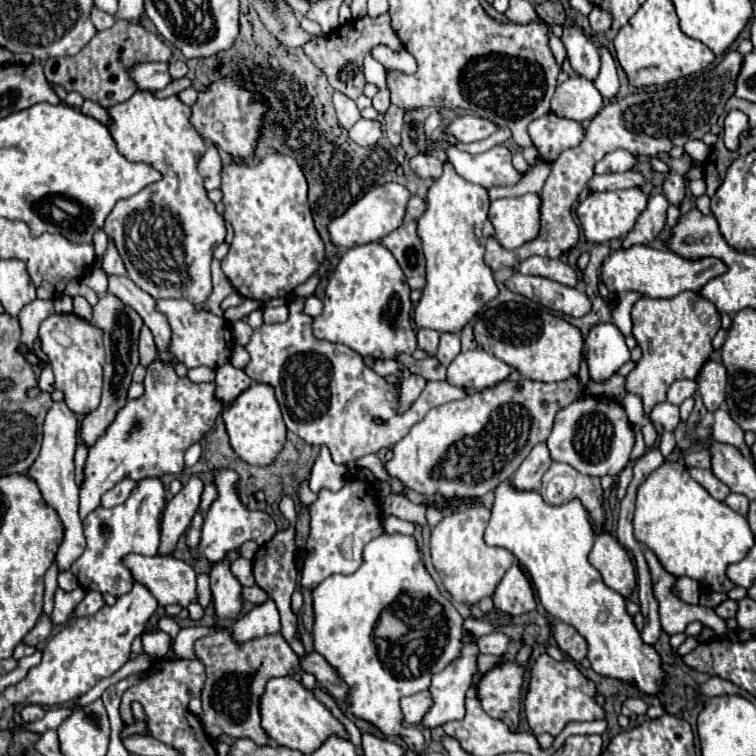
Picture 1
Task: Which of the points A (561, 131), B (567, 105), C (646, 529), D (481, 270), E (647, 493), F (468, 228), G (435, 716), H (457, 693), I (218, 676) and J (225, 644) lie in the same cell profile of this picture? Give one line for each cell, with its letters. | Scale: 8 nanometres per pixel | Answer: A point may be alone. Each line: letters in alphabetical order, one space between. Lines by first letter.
A
B
C E
D F
G H
I J

